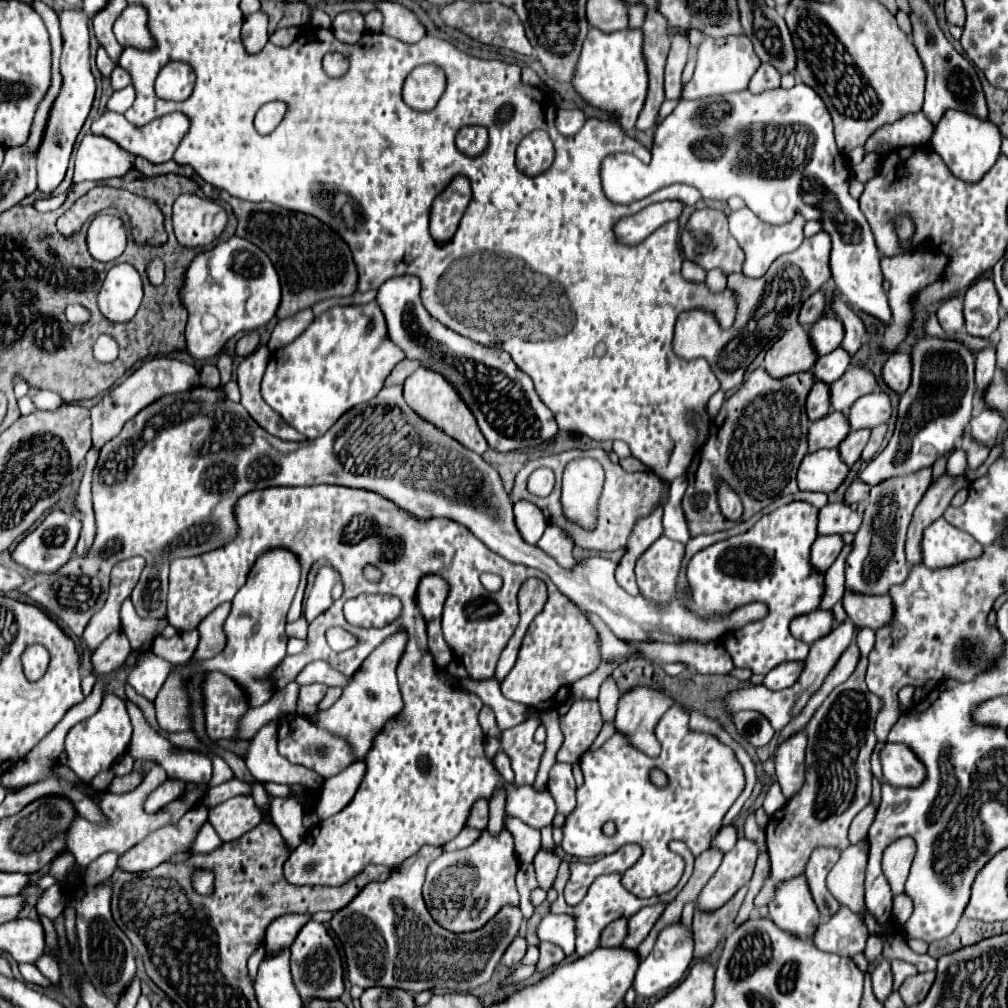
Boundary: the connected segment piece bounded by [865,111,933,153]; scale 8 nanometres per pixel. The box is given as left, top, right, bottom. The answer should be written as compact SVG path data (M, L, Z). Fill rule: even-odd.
M917 111L915 115L905 115L903 119L895 123L887 123L879 127L865 143L867 153L875 153L875 147L883 147L883 143L891 145L893 149L907 147L907 145L925 145L931 139L933 123L923 115L923 111Z

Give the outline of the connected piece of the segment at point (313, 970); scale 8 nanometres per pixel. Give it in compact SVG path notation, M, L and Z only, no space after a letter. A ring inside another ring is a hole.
M307 923L295 937L291 945L291 975L293 983L301 995L307 997L321 997L321 999L337 999L343 993L343 963L341 955L335 949L335 943L329 935L327 925L323 923Z

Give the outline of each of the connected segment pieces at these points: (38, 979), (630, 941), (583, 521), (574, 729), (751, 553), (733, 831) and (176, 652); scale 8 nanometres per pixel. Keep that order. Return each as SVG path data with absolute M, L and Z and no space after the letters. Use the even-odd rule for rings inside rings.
M21 963L21 965L19 965L19 971L21 971L21 975L23 975L23 979L25 979L27 983L35 983L35 985L41 985L41 987L47 987L47 985L49 985L49 981L43 979L41 971L39 971L35 965Z
M657 903L657 905L651 905L651 907L643 907L643 911L637 911L637 915L631 917L631 921L629 921L629 933L623 941L623 947L637 949L639 943L649 935L655 921L665 911L665 907L667 907L667 903Z
M595 459L571 461L563 473L563 514L584 529L594 529L601 485L603 467Z
M575 701L567 715L561 717L563 745L557 751L557 763L577 763L593 745L601 731L603 719L597 701Z
M793 501L775 509L773 513L761 517L747 533L729 537L711 547L701 549L687 565L687 579L693 589L691 607L699 615L711 613L731 613L735 607L747 605L751 601L763 601L769 607L769 615L762 621L750 623L740 629L728 631L721 636L729 655L737 668L751 669L754 674L767 675L771 669L785 661L804 661L810 647L795 639L789 631L789 623L800 615L811 613L819 607L825 593L825 573L811 567L811 545L817 539L817 519L819 509L805 501Z
M729 825L729 827L723 827L723 829L715 835L713 845L715 845L715 847L719 847L719 849L723 849L723 851L727 853L727 851L731 851L731 849L735 847L737 839L739 839L739 837L737 837L737 827Z
M181 631L175 637L163 637L163 635L159 635L153 641L153 653L165 657L173 665L187 663L195 655L197 643L199 641L191 641L191 631Z

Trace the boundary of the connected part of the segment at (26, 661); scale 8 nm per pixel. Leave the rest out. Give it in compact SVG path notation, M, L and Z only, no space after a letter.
M29 645L21 655L21 663L23 663L23 673L29 681L41 679L41 675L47 673L47 663L49 663L47 649L43 645Z

